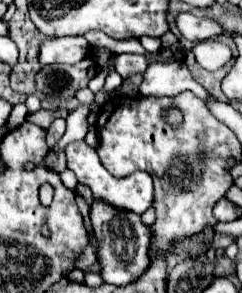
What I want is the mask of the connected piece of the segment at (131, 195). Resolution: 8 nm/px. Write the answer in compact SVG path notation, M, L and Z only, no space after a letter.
M84 140L72 142L66 148L66 158L68 158L68 168L78 176L80 184L86 184L92 188L94 198L104 198L108 204L120 208L120 210L132 210L136 214L144 214L148 206L152 206L154 200L154 180L150 174L138 170L130 176L124 178L116 178L112 176L100 162L100 158L96 158L96 150L90 148Z

